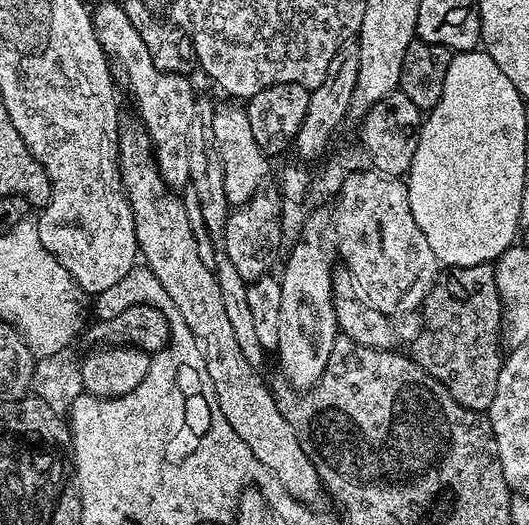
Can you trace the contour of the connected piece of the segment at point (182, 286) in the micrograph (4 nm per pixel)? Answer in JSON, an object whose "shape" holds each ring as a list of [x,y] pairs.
{"shape":[[[143,128],[137,130],[124,129],[119,135],[119,172],[123,175],[123,190],[127,193],[127,203],[131,206],[133,220],[135,221],[135,239],[139,245],[139,254],[147,261],[146,269],[150,277],[161,280],[161,288],[169,292],[169,300],[185,316],[185,324],[189,324],[189,332],[199,342],[201,352],[205,356],[205,368],[209,368],[209,380],[213,380],[213,392],[217,392],[217,404],[221,404],[221,412],[225,420],[229,420],[229,428],[241,436],[247,450],[256,463],[259,462],[280,482],[282,489],[294,496],[304,504],[315,504],[319,493],[324,493],[325,487],[319,481],[319,474],[313,468],[306,450],[297,444],[297,436],[281,416],[279,405],[275,403],[272,387],[263,383],[260,371],[249,360],[245,360],[241,348],[237,345],[237,332],[233,332],[228,313],[225,312],[225,300],[221,300],[221,288],[215,279],[215,271],[210,265],[203,263],[199,255],[199,242],[195,239],[195,230],[191,227],[191,218],[187,210],[174,198],[174,193],[169,192],[169,187],[164,182],[159,166],[155,159],[155,150],[147,131]]]}

